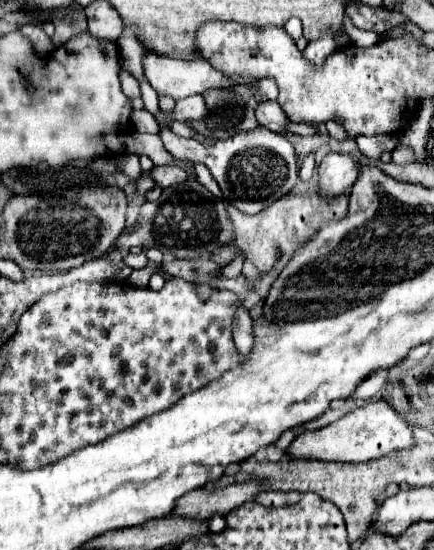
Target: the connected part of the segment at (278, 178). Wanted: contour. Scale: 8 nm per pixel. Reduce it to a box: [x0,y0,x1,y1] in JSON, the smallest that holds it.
[160,126,299,212]

